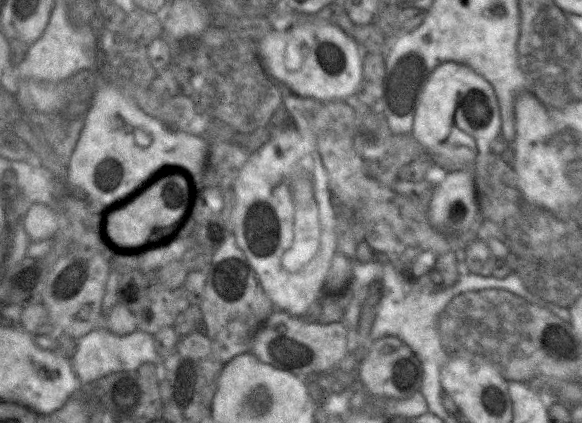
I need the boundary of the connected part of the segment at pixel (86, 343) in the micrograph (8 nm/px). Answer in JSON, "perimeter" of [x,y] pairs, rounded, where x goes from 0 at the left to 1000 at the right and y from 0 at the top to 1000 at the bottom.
{"perimeter":[[[174,768],[134,804],[132,825],[122,846],[124,868],[137,905],[155,905],[177,889],[206,877],[235,875],[249,858],[273,861],[278,844],[270,835],[263,792],[234,780],[218,792],[199,792]]]}

